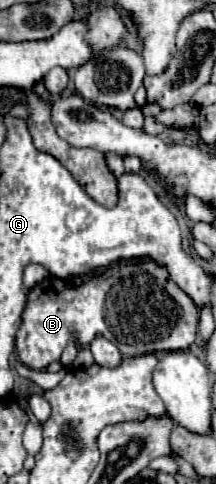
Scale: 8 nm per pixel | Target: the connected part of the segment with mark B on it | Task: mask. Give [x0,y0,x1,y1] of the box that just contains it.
[16,261,200,369]

